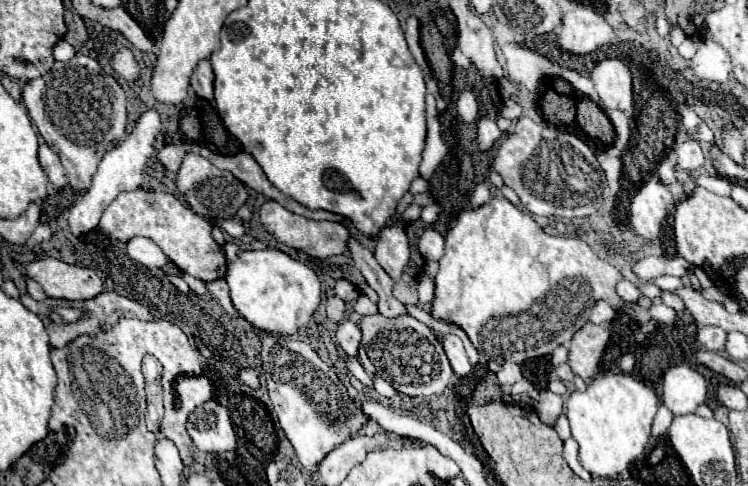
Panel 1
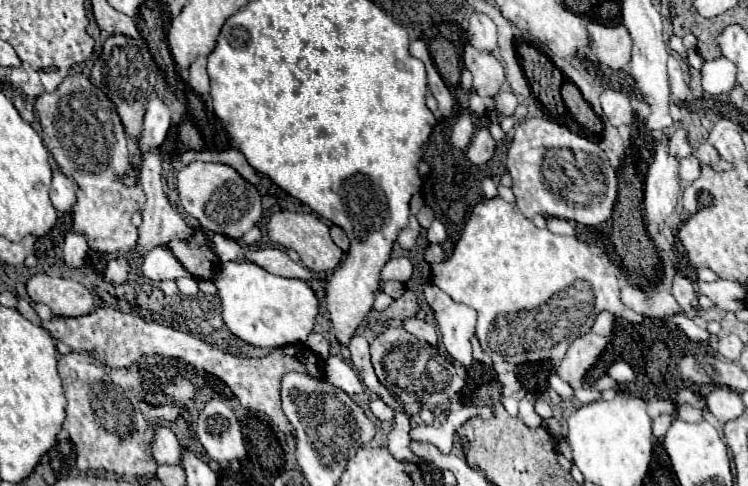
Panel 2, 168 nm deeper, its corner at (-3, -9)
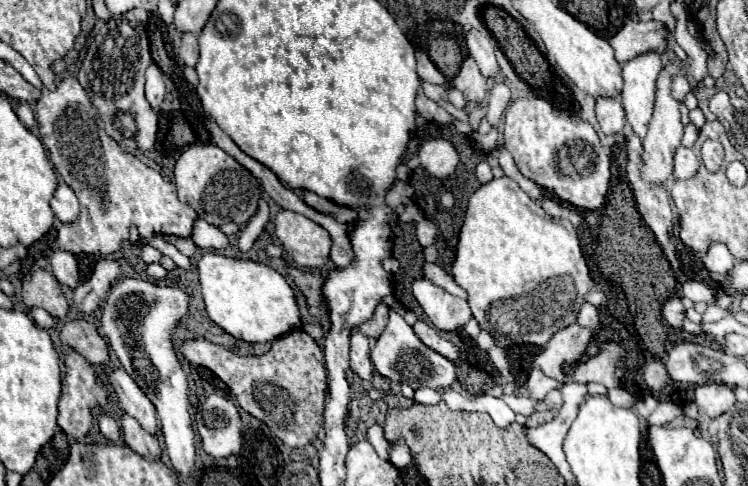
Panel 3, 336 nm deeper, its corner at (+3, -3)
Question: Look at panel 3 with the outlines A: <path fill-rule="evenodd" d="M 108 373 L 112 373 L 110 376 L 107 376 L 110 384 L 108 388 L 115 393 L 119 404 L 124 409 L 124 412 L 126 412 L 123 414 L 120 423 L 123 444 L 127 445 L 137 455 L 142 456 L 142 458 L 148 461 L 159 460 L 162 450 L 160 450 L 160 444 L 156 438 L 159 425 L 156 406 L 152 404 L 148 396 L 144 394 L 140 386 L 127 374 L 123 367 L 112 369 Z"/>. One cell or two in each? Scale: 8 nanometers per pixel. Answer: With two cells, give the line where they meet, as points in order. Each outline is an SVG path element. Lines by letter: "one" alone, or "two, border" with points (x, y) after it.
A: two, border (125, 414), (128, 413), (155, 437)

